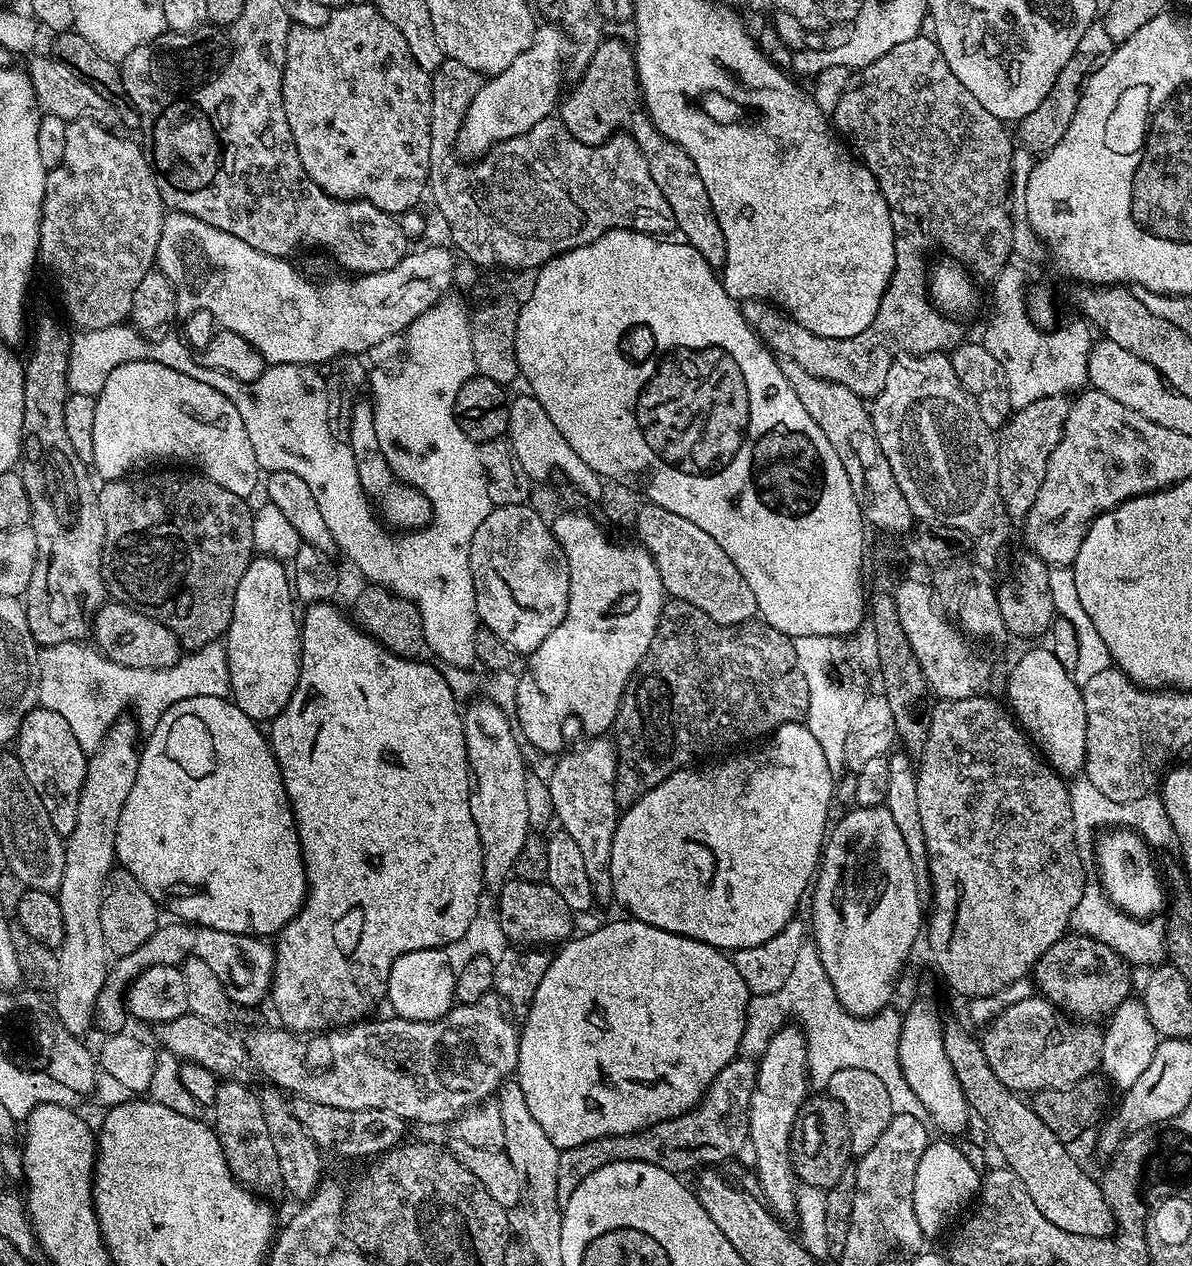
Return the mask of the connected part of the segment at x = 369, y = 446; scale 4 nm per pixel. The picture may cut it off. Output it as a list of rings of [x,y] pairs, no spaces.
[[[357,399],[350,418],[350,432],[346,439],[349,450],[354,454],[354,466],[358,466],[358,478],[362,482],[364,495],[372,501],[375,511],[382,517],[383,523],[397,524],[400,530],[419,530],[432,523],[432,507],[425,496],[409,484],[398,482],[386,454],[382,454],[381,443],[375,430],[375,410],[367,399]]]

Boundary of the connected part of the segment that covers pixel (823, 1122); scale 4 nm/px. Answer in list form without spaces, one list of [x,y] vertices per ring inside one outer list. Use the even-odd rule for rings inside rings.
[[[809,1095],[804,1105],[798,1110],[790,1150],[796,1178],[801,1185],[825,1190],[833,1188],[838,1178],[842,1178],[842,1174],[850,1171],[850,1165],[854,1160],[846,1110],[842,1110],[842,1106],[832,1096]]]

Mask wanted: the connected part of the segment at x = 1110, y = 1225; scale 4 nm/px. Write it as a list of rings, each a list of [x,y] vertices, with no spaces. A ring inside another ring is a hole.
[[[960,1024],[943,1025],[945,1052],[950,1066],[965,1092],[968,1107],[984,1119],[998,1151],[1004,1155],[1003,1163],[1026,1186],[1026,1194],[1034,1202],[1037,1213],[1044,1216],[1055,1231],[1069,1236],[1111,1236],[1118,1225],[1112,1208],[1106,1202],[1104,1191],[1095,1179],[1084,1173],[1084,1168],[1068,1153],[1069,1145],[1060,1140],[1042,1118],[1032,1109],[1023,1095],[1008,1088],[990,1070],[983,1043],[976,1040]]]

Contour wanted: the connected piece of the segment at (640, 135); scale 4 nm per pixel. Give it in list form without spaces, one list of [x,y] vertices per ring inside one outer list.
[[[620,38],[601,39],[598,50],[588,63],[583,76],[575,81],[572,93],[563,97],[558,108],[558,118],[583,144],[604,144],[610,137],[621,132],[634,138],[646,158],[646,166],[650,166],[650,174],[662,190],[662,198],[670,202],[670,210],[674,210],[676,227],[679,235],[714,270],[723,269],[726,262],[726,237],[722,234],[722,226],[718,226],[718,218],[714,214],[714,206],[710,206],[710,194],[706,194],[706,186],[698,174],[698,166],[666,134],[659,132],[654,122],[645,111],[644,101],[640,95],[640,83],[636,77],[636,54],[631,47]]]

